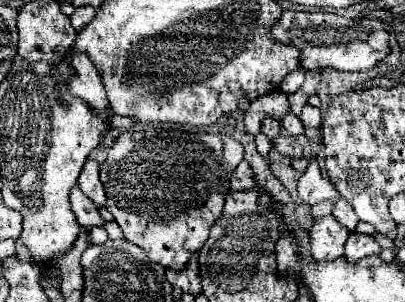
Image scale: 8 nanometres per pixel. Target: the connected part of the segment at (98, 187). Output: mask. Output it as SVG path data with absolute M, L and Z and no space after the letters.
M95 161L85 163L85 167L79 175L79 187L91 201L95 201L97 207L105 205L105 191L99 181L99 163L95 163Z

